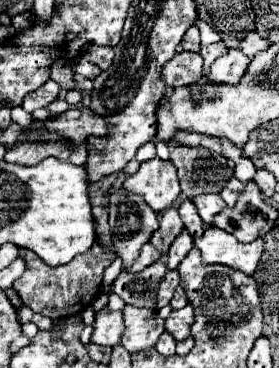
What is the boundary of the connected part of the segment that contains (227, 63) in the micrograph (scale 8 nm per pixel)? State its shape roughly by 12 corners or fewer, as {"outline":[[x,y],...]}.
{"outline":[[228,50],[212,68],[210,78],[238,84],[250,66],[240,50]]}

